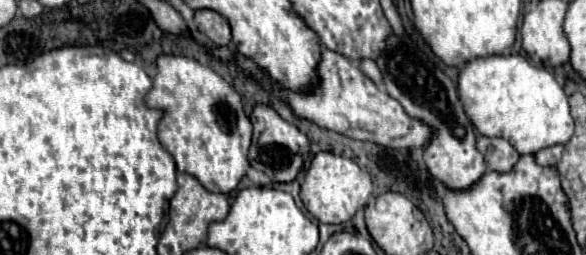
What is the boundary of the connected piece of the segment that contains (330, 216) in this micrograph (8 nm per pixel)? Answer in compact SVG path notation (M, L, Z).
M319 152L307 174L305 182L301 184L301 200L303 206L323 224L341 224L355 216L359 208L367 204L367 198L371 196L371 176L361 170L353 160L335 156L331 152Z

